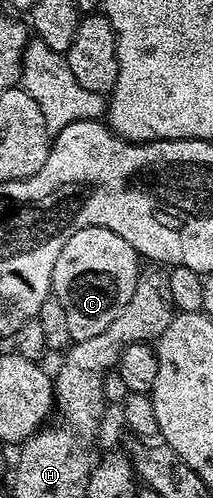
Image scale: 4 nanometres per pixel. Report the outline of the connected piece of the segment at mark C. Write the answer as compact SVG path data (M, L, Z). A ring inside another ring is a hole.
M89 226L64 244L60 256L56 256L54 269L50 271L50 285L53 297L60 300L60 308L64 308L64 316L68 316L68 332L71 339L87 338L96 336L124 312L124 304L132 300L132 292L136 292L136 280L140 269L140 255L135 252L116 232L112 232L103 226Z

